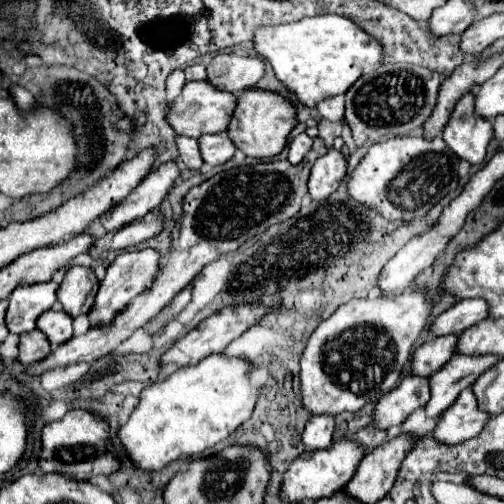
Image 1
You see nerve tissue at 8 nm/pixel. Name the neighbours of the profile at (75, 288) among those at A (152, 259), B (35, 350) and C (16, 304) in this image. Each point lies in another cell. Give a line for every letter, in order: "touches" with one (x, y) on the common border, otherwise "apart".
A: touches (94, 299)
B: apart
C: touches (56, 293)

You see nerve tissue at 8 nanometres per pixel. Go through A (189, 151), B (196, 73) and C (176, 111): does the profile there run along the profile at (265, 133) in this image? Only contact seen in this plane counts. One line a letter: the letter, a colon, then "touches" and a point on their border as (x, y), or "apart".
A: apart
B: apart
C: touches (232, 114)

